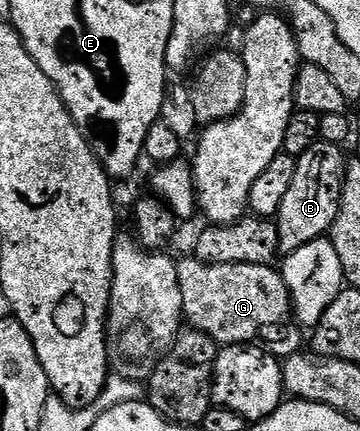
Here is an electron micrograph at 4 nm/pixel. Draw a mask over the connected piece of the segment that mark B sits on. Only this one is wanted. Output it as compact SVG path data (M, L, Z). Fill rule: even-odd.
M316 139L304 154L296 158L294 179L274 218L281 254L293 253L298 251L298 247L306 247L306 243L321 240L331 230L338 215L344 186L344 151L339 145Z

